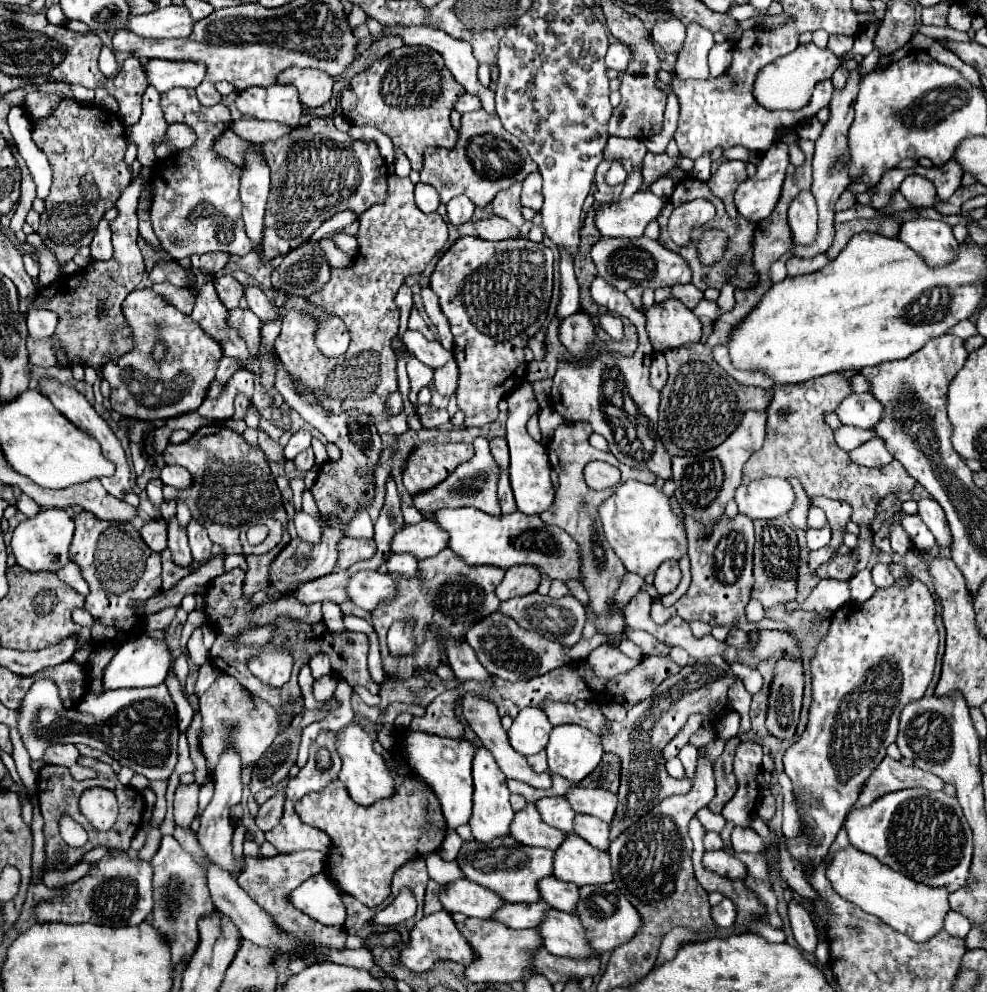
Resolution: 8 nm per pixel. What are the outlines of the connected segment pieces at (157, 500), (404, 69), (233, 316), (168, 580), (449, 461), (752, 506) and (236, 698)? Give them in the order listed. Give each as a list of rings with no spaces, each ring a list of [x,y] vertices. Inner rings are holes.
[[[152,479],[152,481],[148,481],[148,485],[146,485],[146,495],[148,495],[148,499],[152,501],[152,505],[154,505],[154,509],[156,511],[160,511],[160,505],[162,505],[162,501],[164,501],[164,497],[162,497],[162,481],[160,479]]]
[[[402,45],[354,75],[348,91],[354,99],[344,101],[342,111],[350,123],[372,125],[386,133],[394,147],[406,153],[414,171],[422,169],[422,149],[454,149],[458,133],[452,127],[450,111],[464,95],[464,87],[454,81],[438,51],[430,47]]]
[[[232,309],[228,311],[228,325],[244,339],[248,351],[250,351],[250,359],[256,357],[258,353],[258,339],[260,339],[260,321],[258,317],[254,317],[254,313],[250,309]]]
[[[168,549],[162,551],[162,565],[164,565],[164,571],[162,571],[162,589],[164,591],[174,587],[182,577],[186,577],[190,571],[194,571],[194,569],[182,569],[182,567],[174,565]]]
[[[444,443],[444,445],[420,445],[408,459],[408,467],[402,475],[408,493],[420,495],[438,483],[442,483],[458,465],[470,461],[474,449],[470,443]]]
[[[762,477],[740,485],[734,495],[742,515],[752,519],[774,519],[786,515],[794,503],[794,491],[786,479]]]
[[[220,675],[212,683],[212,687],[200,697],[200,715],[202,727],[198,735],[198,745],[206,759],[210,775],[214,773],[228,745],[240,755],[242,767],[248,767],[250,763],[258,761],[258,757],[270,747],[270,743],[278,735],[278,719],[274,709],[260,697],[254,697],[250,691],[242,689],[242,685],[238,685],[238,681],[234,681],[234,677],[230,675]]]

